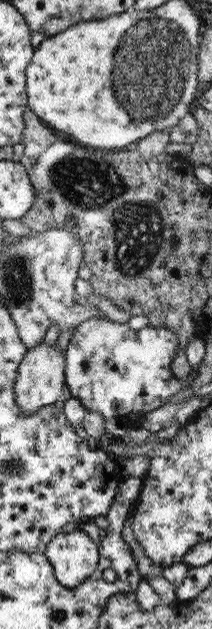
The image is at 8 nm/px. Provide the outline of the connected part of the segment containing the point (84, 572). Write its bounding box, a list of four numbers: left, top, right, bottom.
[46,529,99,588]

